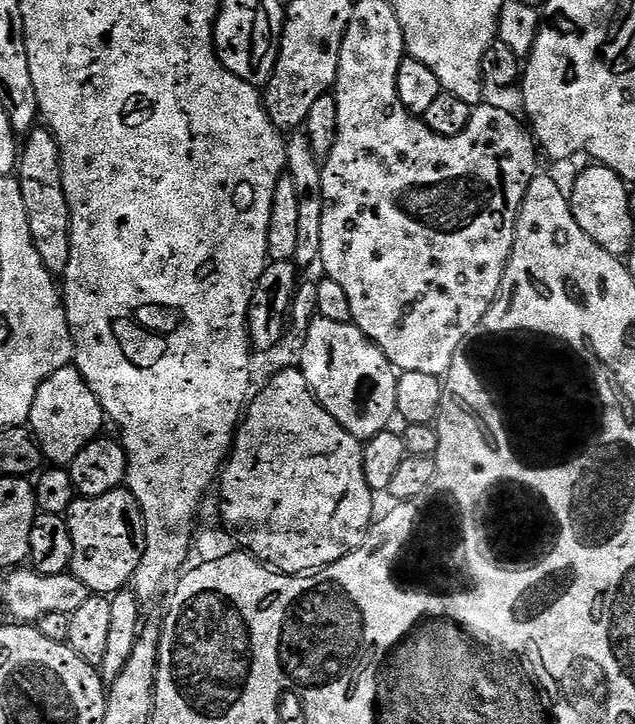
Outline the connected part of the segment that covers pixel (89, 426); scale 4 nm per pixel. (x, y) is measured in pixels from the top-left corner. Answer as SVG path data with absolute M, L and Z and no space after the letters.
M74 366L54 370L38 394L34 394L34 406L30 410L30 431L43 452L45 461L52 466L70 466L74 458L89 442L101 435L106 417L104 408Z

